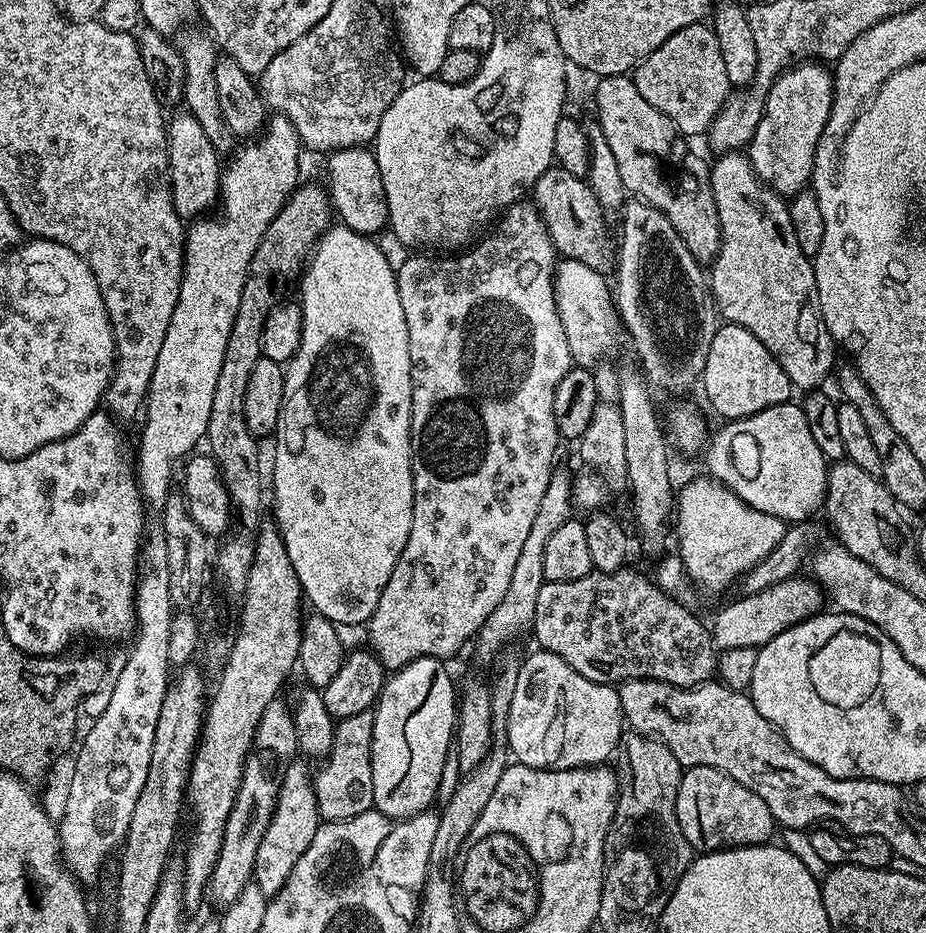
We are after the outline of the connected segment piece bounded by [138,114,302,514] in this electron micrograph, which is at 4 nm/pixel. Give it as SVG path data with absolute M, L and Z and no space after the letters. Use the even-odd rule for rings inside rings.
M273 115L267 121L263 136L264 140L256 138L245 143L248 145L240 153L239 151L235 153L236 160L230 161L229 164L227 161L220 177L218 208L220 217L217 220L200 218L189 223L186 228L184 277L180 283L180 297L174 306L174 314L170 318L170 326L166 330L162 350L158 350L158 366L154 366L154 374L146 397L146 407L142 412L144 429L140 432L138 483L140 494L144 498L149 513L163 512L168 493L174 486L171 484L172 466L176 460L183 461L193 451L191 448L199 440L201 443L208 435L214 389L218 382L218 373L222 370L222 358L226 358L226 346L234 330L234 318L238 314L238 302L242 302L242 290L248 267L254 258L254 250L258 250L262 234L266 234L266 226L270 226L270 222L278 218L282 206L292 197L292 193L296 191L302 180L300 177L302 143L287 117Z

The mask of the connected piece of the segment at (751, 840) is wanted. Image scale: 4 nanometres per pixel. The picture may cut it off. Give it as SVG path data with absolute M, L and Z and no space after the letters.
M710 766L683 769L678 786L676 813L678 826L682 826L682 834L686 834L686 842L700 854L766 844L773 839L774 821L770 806L766 806L766 802L762 802L754 790L746 790L742 782L734 782L730 774Z

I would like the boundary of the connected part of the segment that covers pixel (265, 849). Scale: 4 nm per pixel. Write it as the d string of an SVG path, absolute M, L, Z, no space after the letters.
M291 764L287 765L289 768L279 777L280 792L276 796L276 809L266 834L262 834L262 842L258 842L256 865L252 871L258 890L262 890L262 894L270 898L280 893L294 866L298 866L298 858L302 858L310 842L314 842L314 834L322 823L310 768L308 772L304 764Z

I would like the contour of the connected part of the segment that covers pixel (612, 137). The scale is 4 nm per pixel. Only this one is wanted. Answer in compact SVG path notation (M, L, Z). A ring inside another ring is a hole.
M631 75L605 76L597 79L596 83L596 116L595 119L600 125L602 134L606 134L606 142L610 142L610 151L614 154L614 159L618 162L618 174L622 174L622 182L629 193L635 194L639 199L647 204L652 204L666 218L670 218L670 226L678 230L678 238L686 242L686 250L701 265L711 265L716 259L716 253L720 251L720 215L718 206L714 202L712 193L712 178L709 165L704 165L704 160L694 153L688 152L688 148L683 139L678 135L674 122L662 114L662 110L654 110L642 94L638 94L638 86ZM659 160L672 160L676 167L676 173L672 177L662 176L660 172Z

